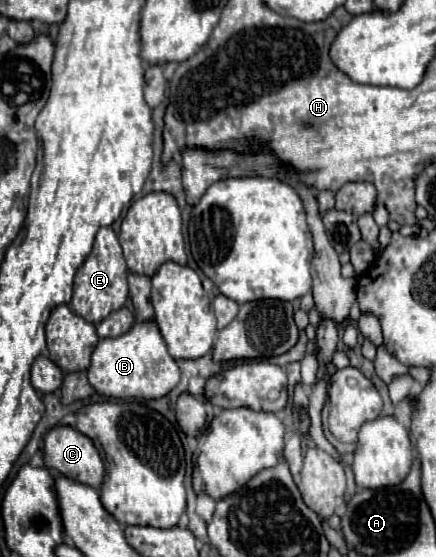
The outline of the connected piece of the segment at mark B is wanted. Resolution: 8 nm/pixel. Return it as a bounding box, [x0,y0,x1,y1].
[88,322,180,400]

